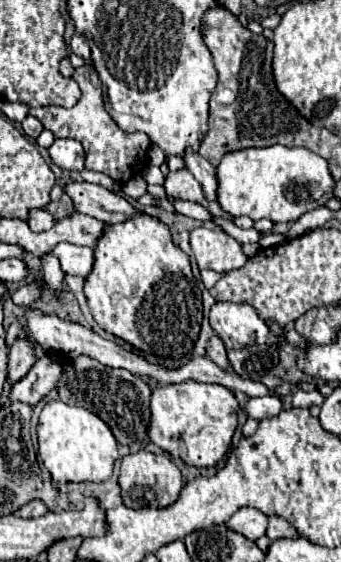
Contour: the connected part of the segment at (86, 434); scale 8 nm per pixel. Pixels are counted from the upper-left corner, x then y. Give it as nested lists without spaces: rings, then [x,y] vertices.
[[[50,400],[40,412],[38,454],[56,482],[104,482],[112,476],[118,444],[106,424],[92,412]]]

